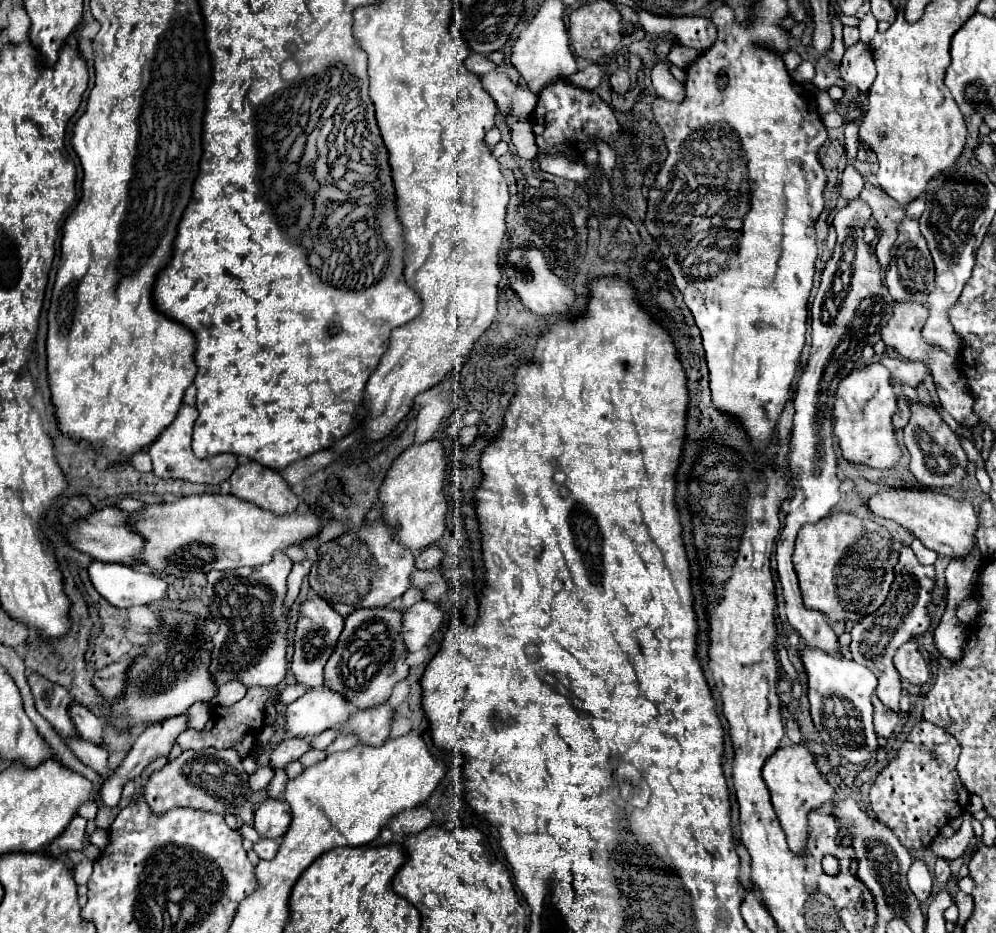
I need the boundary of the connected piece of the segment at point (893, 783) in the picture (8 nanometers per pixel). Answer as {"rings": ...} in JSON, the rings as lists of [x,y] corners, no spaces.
{"rings":[[[921,720],[901,742],[895,758],[877,774],[875,784],[869,790],[871,810],[877,812],[877,818],[895,832],[907,850],[927,848],[943,824],[967,810],[969,794],[963,790],[955,768],[959,752],[961,746],[951,734]]]}

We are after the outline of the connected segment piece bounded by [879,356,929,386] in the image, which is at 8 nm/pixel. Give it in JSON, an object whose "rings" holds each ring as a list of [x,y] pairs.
{"rings":[[[881,356],[879,360],[895,378],[899,378],[901,382],[909,384],[909,386],[917,386],[921,384],[921,380],[925,376],[929,376],[929,370],[925,368],[925,364],[921,362],[903,362],[897,358],[889,358],[889,356]]]}

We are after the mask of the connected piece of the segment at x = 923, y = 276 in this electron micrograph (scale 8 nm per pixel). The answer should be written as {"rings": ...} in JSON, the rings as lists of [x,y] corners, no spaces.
{"rings":[[[903,218],[901,224],[897,226],[895,246],[891,248],[891,266],[889,266],[889,272],[885,278],[885,286],[889,288],[889,294],[895,300],[927,302],[927,296],[935,284],[933,278],[935,278],[935,266],[933,266],[927,242],[925,242],[923,234],[919,232],[919,224],[913,218]]]}

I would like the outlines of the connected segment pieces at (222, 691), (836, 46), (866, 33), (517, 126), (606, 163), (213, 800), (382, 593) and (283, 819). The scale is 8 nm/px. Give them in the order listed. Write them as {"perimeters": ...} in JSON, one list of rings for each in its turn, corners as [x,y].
{"perimeters":[[[[231,680],[231,682],[225,682],[219,686],[219,696],[213,702],[231,706],[231,704],[239,702],[245,694],[247,694],[247,686],[241,680]]],[[[835,18],[833,20],[833,36],[835,36],[835,40],[833,40],[831,48],[817,60],[815,76],[809,80],[815,94],[823,92],[823,90],[829,90],[831,86],[845,88],[845,84],[841,82],[841,74],[839,74],[839,64],[841,64],[841,58],[843,58],[843,52],[845,52],[841,30],[843,30],[843,24]]],[[[867,14],[867,16],[863,16],[863,18],[859,18],[859,32],[861,32],[861,40],[865,42],[865,44],[869,44],[869,38],[877,32],[877,20],[875,20],[875,16],[871,16],[871,14]]],[[[511,120],[509,130],[511,130],[511,142],[517,150],[517,156],[521,156],[523,160],[533,160],[537,156],[537,144],[535,144],[531,124],[521,120]]],[[[599,142],[597,150],[599,150],[599,164],[603,168],[603,174],[611,176],[613,164],[615,164],[615,150],[609,144],[605,144],[605,142]]],[[[185,750],[181,756],[171,760],[165,768],[153,772],[143,786],[143,798],[149,804],[153,814],[167,812],[167,808],[187,806],[201,808],[217,814],[237,812],[243,824],[253,824],[253,806],[251,806],[251,788],[249,774],[243,770],[241,758],[233,750]]],[[[381,520],[363,524],[357,530],[345,532],[335,540],[319,546],[319,560],[309,572],[311,590],[323,598],[341,616],[349,616],[359,608],[385,608],[395,598],[401,598],[409,588],[409,576],[415,564],[415,554],[401,548],[393,540],[393,530]]],[[[265,800],[255,810],[255,830],[265,838],[281,838],[291,824],[291,810],[285,800]]]]}

